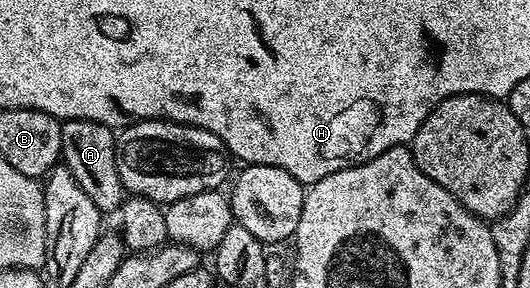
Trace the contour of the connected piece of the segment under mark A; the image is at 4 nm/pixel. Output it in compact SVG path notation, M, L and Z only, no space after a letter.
M88 119L62 122L62 156L68 171L84 187L84 195L96 203L103 215L117 214L122 208L124 190L120 171L118 170L118 143L115 130L104 123L96 123Z

